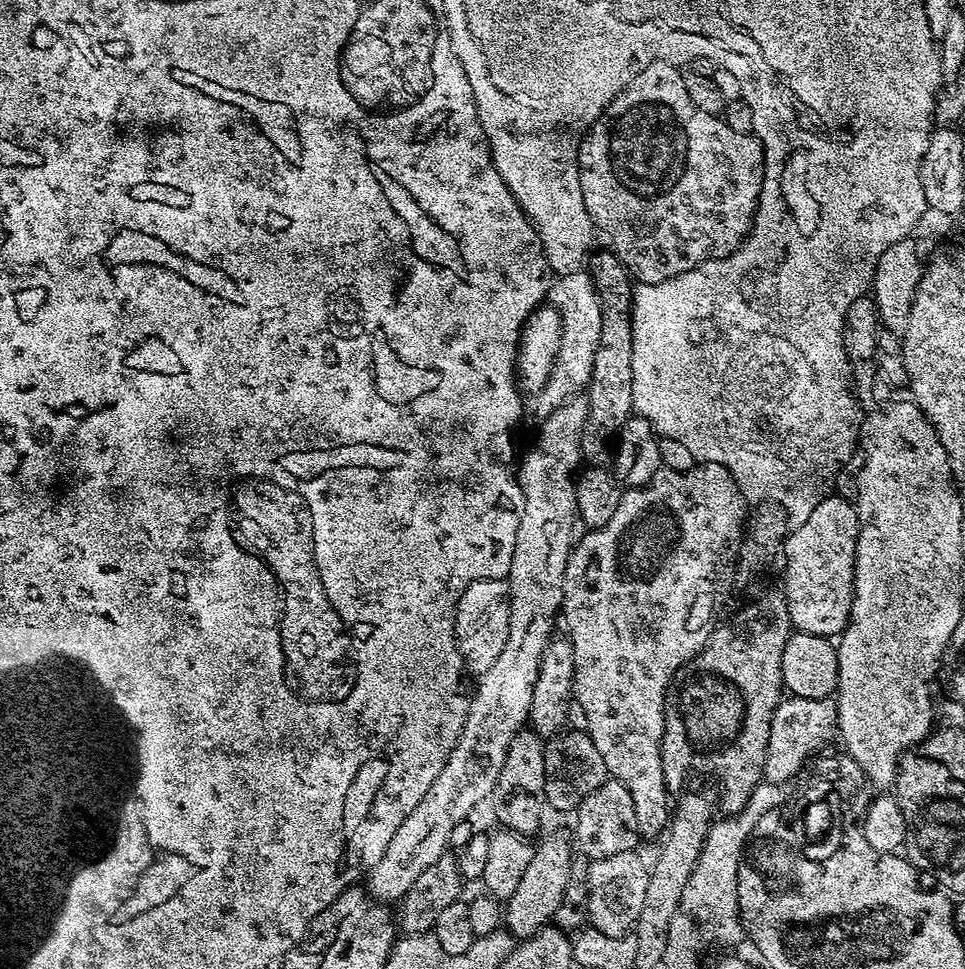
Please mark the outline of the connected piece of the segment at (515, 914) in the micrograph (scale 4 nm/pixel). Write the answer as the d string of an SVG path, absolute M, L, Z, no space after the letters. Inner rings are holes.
M556 832L548 836L532 849L530 866L526 866L526 874L518 881L518 890L506 901L502 908L502 924L513 937L527 938L540 932L551 921L554 910L562 903L566 894L566 886L570 882L570 870L574 844L562 833Z

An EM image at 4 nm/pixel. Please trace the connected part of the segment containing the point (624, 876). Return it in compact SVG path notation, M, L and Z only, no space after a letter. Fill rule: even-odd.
M639 851L613 854L611 858L593 860L588 866L588 924L602 934L627 936L642 914L642 901L646 898L649 865L644 865Z

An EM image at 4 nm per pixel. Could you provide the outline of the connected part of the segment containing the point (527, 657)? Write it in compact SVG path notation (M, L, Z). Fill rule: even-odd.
M583 395L575 396L543 419L536 448L525 456L523 453L519 461L518 483L524 495L524 513L518 522L514 558L510 558L506 577L512 607L508 641L502 654L498 654L498 662L478 677L480 685L476 693L471 693L462 734L454 750L450 750L446 766L442 766L438 778L426 788L422 802L406 814L406 822L390 838L386 854L367 873L366 891L373 900L403 901L416 879L445 856L454 826L469 819L471 812L491 797L494 782L498 782L498 774L502 774L502 765L506 763L510 741L528 724L542 650L553 639L552 627L558 624L564 603L566 562L574 543L572 531L576 524L578 528L576 482L582 464L582 430L587 417L587 399Z

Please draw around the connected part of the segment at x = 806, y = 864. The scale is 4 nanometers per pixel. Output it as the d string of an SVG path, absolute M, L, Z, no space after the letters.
M771 814L756 820L751 833L746 834L743 844L741 868L760 880L761 887L769 897L787 897L795 895L804 885L811 886L823 880L825 860L822 858L822 836L820 836L819 860L806 858L803 846L810 833L810 818L806 814L800 816L780 816Z

